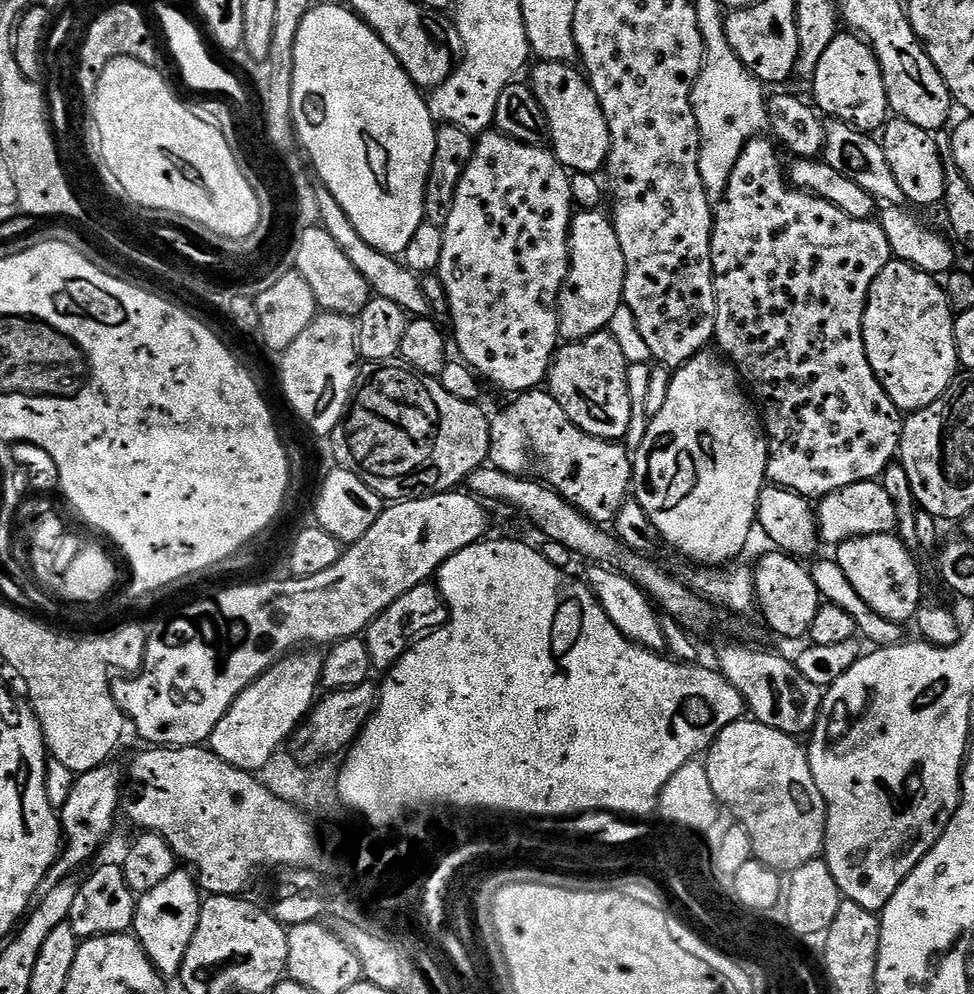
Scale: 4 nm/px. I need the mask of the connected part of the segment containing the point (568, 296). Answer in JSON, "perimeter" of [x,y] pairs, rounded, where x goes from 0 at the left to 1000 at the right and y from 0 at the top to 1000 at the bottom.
{"perimeter":[[[595,211],[588,216],[587,233],[583,236],[583,275],[575,293],[575,342],[586,344],[606,340],[606,336],[621,333],[634,313],[634,308],[641,304],[641,281],[643,280],[643,260],[639,260],[639,247],[634,243],[632,228],[623,216],[616,211]]]}

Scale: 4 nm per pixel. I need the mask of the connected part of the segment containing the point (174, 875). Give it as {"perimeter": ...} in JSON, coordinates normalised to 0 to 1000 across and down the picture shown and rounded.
{"perimeter":[[[189,876],[177,877],[170,887],[162,887],[158,895],[147,898],[141,904],[134,933],[146,956],[150,956],[154,968],[169,984],[184,983],[187,964],[191,964],[191,956],[195,956],[195,944],[199,944],[199,936],[203,936],[207,894],[200,880],[196,876]]]}

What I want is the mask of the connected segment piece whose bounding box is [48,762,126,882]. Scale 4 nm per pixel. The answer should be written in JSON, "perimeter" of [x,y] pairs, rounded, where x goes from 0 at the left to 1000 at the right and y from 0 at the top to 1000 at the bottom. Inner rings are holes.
{"perimeter":[[[119,767],[106,769],[91,777],[83,777],[75,784],[72,803],[68,803],[68,809],[60,815],[64,856],[62,864],[49,877],[50,886],[71,884],[77,873],[84,872],[106,851],[107,844],[115,837],[115,824],[118,823],[119,817],[121,821],[128,785],[128,778]]]}

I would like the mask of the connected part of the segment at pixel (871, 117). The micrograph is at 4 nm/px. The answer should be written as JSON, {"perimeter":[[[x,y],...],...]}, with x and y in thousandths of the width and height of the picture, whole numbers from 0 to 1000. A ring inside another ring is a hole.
{"perimeter":[[[863,31],[856,42],[852,42],[852,47],[840,61],[840,70],[834,75],[832,88],[833,100],[847,118],[875,125],[885,133],[898,134],[907,130],[913,120],[912,96],[899,52],[890,39],[874,31]]]}

